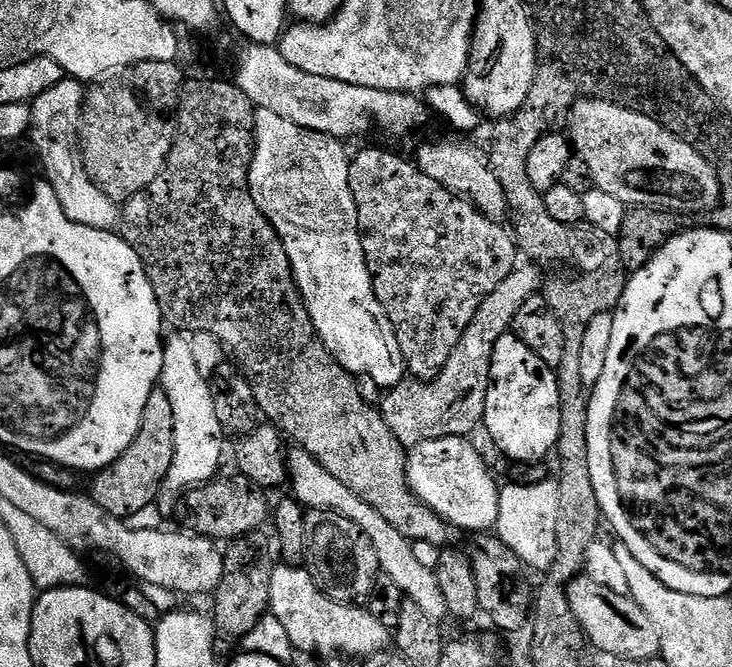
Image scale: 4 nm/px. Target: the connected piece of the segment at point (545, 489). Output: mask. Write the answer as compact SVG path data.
M549 478L538 486L526 486L515 482L510 486L501 487L500 510L496 523L495 535L529 569L541 568L547 570L552 567L554 558L558 554L558 490L559 483Z

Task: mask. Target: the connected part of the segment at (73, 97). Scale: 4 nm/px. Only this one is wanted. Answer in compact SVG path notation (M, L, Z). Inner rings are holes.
M66 78L58 82L58 86L50 86L50 90L46 90L46 94L42 94L30 106L31 131L38 137L40 148L43 149L50 181L54 193L58 194L58 202L62 202L62 210L82 226L107 232L121 223L122 208L108 197L111 195L105 189L94 186L89 169L82 164L80 119L84 112L85 97L85 85L78 80Z

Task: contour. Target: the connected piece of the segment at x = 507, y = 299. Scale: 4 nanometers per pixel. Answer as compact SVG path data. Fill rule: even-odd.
M531 262L521 263L512 271L502 283L484 299L482 306L474 314L468 329L462 334L454 354L446 362L446 366L435 378L430 381L422 381L415 378L405 378L398 386L387 389L386 399L382 404L384 421L392 427L392 432L403 444L405 449L417 448L422 442L430 442L438 438L450 438L451 436L471 437L472 431L481 427L486 406L486 394L488 385L492 383L492 355L498 338L510 331L518 310L530 297L537 295L542 288L541 269Z

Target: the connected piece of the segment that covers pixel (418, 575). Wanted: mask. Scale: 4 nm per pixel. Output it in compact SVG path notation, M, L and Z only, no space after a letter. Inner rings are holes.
M293 447L287 453L287 463L291 495L297 503L313 512L337 512L342 518L350 518L350 522L357 524L366 534L366 538L370 538L378 554L381 573L387 579L393 580L404 591L405 597L422 606L425 614L435 622L440 622L444 615L449 615L450 609L440 589L440 583L436 580L435 571L423 567L414 558L410 541L398 529L390 526L390 522L386 522L386 518L382 518L378 510L362 502L362 498L358 498L358 494L354 494L350 486L342 486L342 482L338 482L338 478L334 478L334 474L330 474L330 470L326 470L326 466L322 466L322 462L318 462L305 448Z

